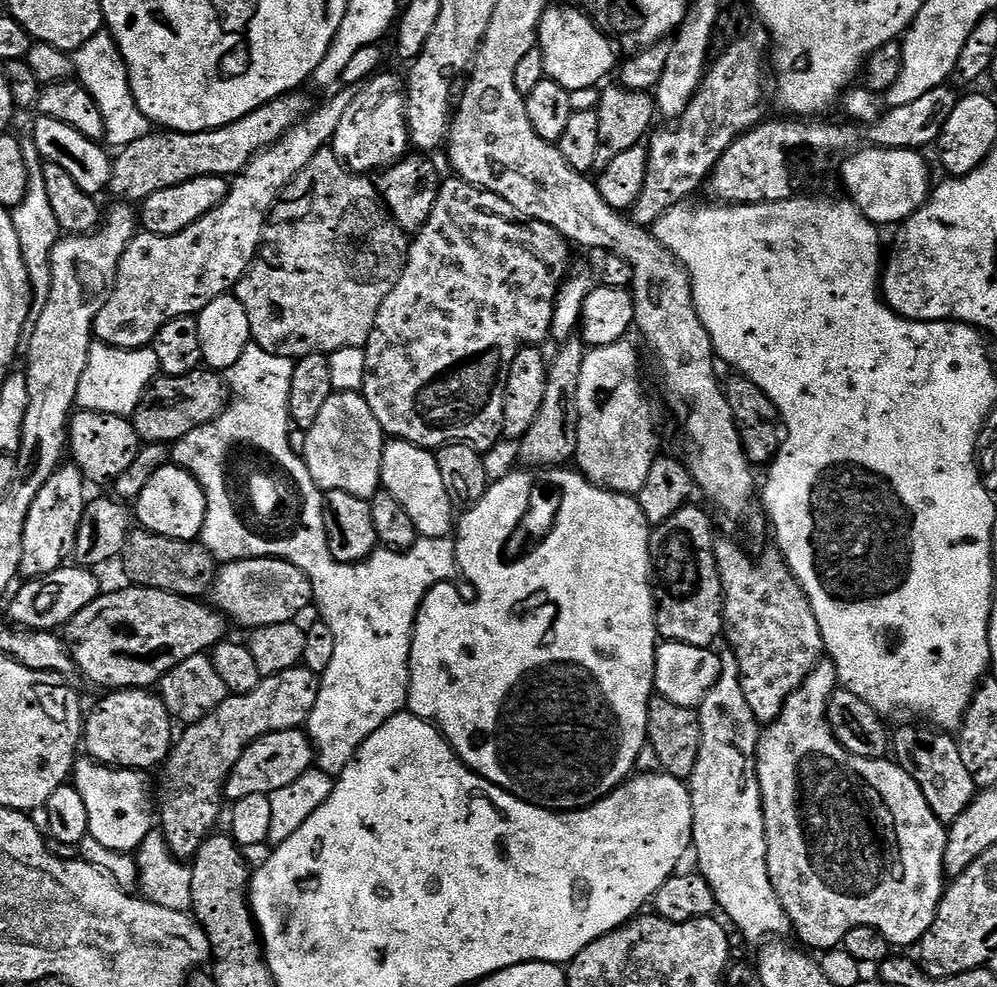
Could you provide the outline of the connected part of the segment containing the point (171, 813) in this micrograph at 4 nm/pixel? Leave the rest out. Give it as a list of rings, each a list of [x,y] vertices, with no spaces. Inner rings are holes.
[[[297,666],[290,670],[282,670],[282,674],[274,674],[273,676],[265,676],[261,679],[258,686],[254,686],[254,690],[250,690],[246,694],[237,696],[235,694],[229,695],[228,699],[223,700],[215,710],[210,713],[205,720],[200,720],[196,724],[189,724],[183,729],[184,733],[179,733],[178,739],[173,743],[172,750],[168,754],[167,760],[164,761],[162,767],[159,769],[160,772],[160,785],[155,785],[154,788],[154,800],[158,805],[158,828],[159,831],[164,833],[164,840],[168,843],[168,849],[171,850],[172,855],[177,860],[184,862],[189,858],[195,856],[196,851],[202,846],[202,842],[208,839],[209,836],[213,835],[214,829],[212,828],[216,824],[216,819],[221,819],[222,808],[220,812],[220,800],[222,801],[222,785],[225,780],[228,779],[228,771],[238,762],[238,758],[244,753],[245,748],[248,747],[252,741],[259,738],[259,736],[265,736],[271,732],[281,732],[282,730],[290,730],[291,728],[300,728],[301,726],[307,725],[308,715],[310,710],[314,710],[314,702],[316,701],[316,689],[318,687],[318,676],[317,673],[310,671],[310,669],[303,666]]]

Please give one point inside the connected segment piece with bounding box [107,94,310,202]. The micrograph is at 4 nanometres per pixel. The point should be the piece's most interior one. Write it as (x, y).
(161, 159)

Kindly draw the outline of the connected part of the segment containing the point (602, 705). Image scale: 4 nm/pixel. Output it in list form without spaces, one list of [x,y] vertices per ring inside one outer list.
[[[524,470],[508,472],[501,480],[493,479],[484,497],[477,504],[471,505],[461,520],[459,517],[454,532],[456,563],[459,571],[465,572],[469,582],[476,587],[476,604],[456,604],[455,594],[444,592],[444,584],[435,584],[424,595],[424,600],[416,611],[416,625],[412,628],[406,708],[412,715],[435,724],[453,752],[460,757],[460,761],[483,780],[489,780],[499,788],[506,789],[511,796],[517,796],[519,800],[525,800],[539,808],[549,808],[552,812],[575,812],[576,809],[586,808],[595,800],[607,796],[612,789],[619,788],[633,775],[638,754],[648,738],[648,701],[652,699],[656,686],[658,647],[648,566],[649,522],[642,514],[639,499],[608,492],[605,488],[591,484],[579,470],[573,470],[568,475],[568,488],[564,488],[568,496],[564,496],[564,512],[560,512],[560,524],[556,524],[556,532],[548,536],[548,544],[544,544],[540,552],[532,552],[524,564],[516,564],[516,568],[504,568],[504,564],[496,560],[496,548],[500,548],[500,540],[512,532],[512,524],[516,524],[516,520],[520,520],[520,512],[524,512],[524,496],[520,496],[520,500],[512,496],[512,500],[508,500],[508,508],[504,508],[504,492],[520,492],[520,488],[528,488]]]

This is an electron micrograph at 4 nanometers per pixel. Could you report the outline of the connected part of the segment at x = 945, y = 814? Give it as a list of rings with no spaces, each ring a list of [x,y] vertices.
[[[924,722],[916,723],[920,724],[904,724],[897,732],[893,731],[891,733],[890,748],[894,753],[895,763],[899,764],[902,770],[906,770],[906,774],[910,774],[910,778],[914,778],[914,782],[918,782],[918,790],[922,790],[922,798],[926,798],[930,810],[938,817],[940,823],[951,826],[970,806],[972,799],[978,795],[976,783],[974,778],[970,778],[970,774],[966,771],[966,765],[962,763],[959,743],[953,737],[951,740],[948,737],[951,735],[947,731],[937,730]]]

